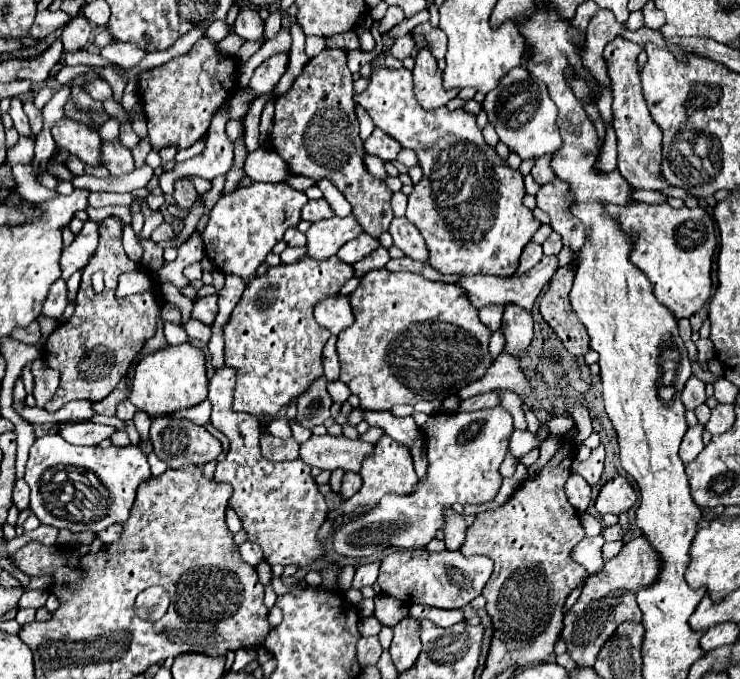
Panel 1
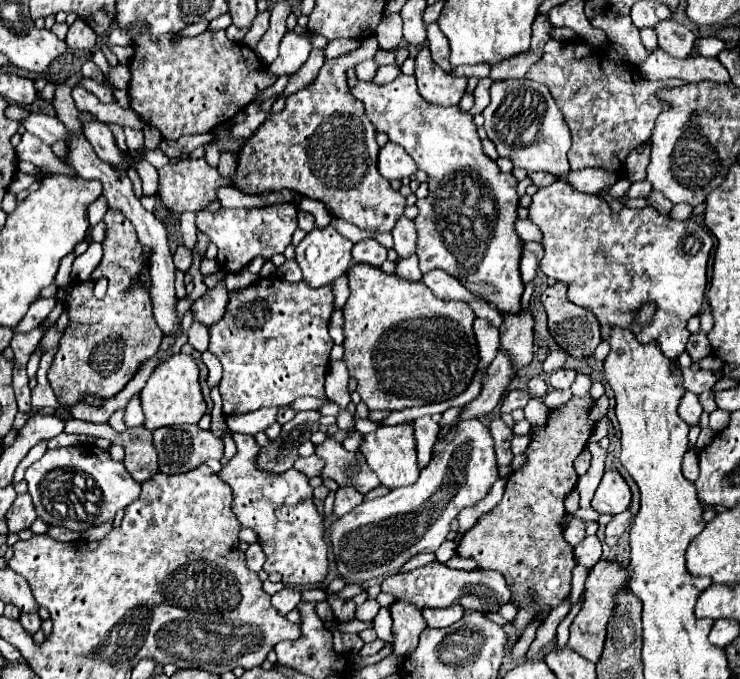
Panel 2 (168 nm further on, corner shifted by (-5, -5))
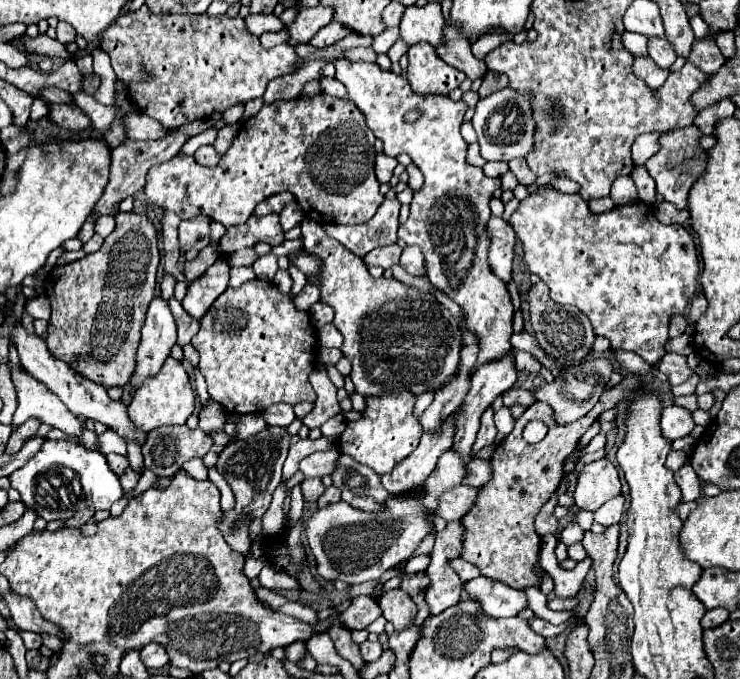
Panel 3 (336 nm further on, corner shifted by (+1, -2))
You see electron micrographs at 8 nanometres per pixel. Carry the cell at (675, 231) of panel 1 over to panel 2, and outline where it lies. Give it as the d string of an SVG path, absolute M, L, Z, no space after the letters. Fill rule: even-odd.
M556 180L554 184L540 188L532 196L532 206L528 208L530 220L544 232L544 260L540 262L540 270L554 280L568 284L568 298L588 308L596 314L602 326L620 326L632 328L640 342L656 340L668 358L678 358L688 342L686 322L690 316L698 314L708 286L708 260L714 246L710 232L696 220L674 220L670 214L662 214L656 208L622 208L614 212L606 200L596 194L578 192L566 180ZM642 302L658 304L656 316L648 326L636 326L632 322L632 312Z

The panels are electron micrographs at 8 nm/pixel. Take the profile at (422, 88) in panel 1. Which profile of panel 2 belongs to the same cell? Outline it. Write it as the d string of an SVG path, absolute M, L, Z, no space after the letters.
M422 48L416 56L416 82L420 96L434 106L458 106L466 90L466 78L454 78L444 72L430 56L428 48Z

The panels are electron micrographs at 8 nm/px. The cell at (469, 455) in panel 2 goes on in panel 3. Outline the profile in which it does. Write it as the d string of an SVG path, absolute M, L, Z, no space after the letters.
M448 451L438 459L436 469L428 477L422 493L412 497L388 497L386 509L382 513L360 513L350 509L344 501L316 509L304 521L304 533L308 547L316 559L316 571L326 581L346 581L348 585L374 581L388 567L406 561L420 541L428 533L428 517L436 513L438 497L442 491L458 487L466 477L466 463Z

